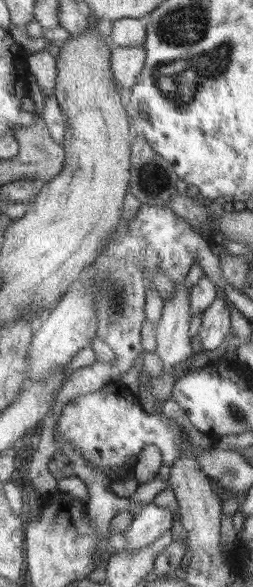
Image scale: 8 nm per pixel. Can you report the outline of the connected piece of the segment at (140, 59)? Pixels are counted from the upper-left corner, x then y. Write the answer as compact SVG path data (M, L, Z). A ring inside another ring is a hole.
M144 46L113 47L111 50L111 66L114 81L126 98L129 89L137 82L138 74L145 66Z

